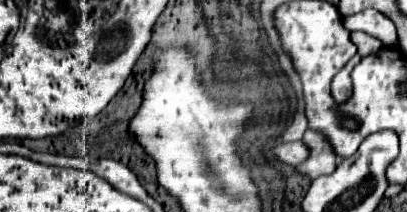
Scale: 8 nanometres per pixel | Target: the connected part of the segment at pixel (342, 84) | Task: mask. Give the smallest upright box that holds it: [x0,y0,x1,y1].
[331,59,359,103]

